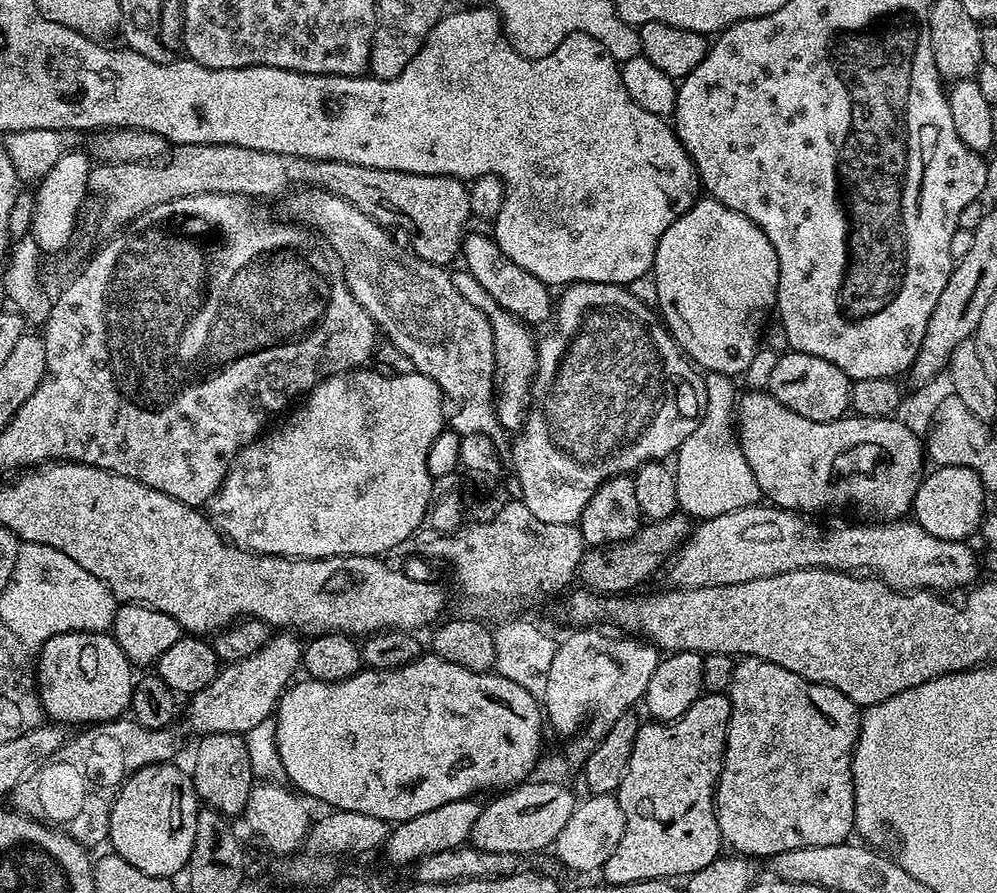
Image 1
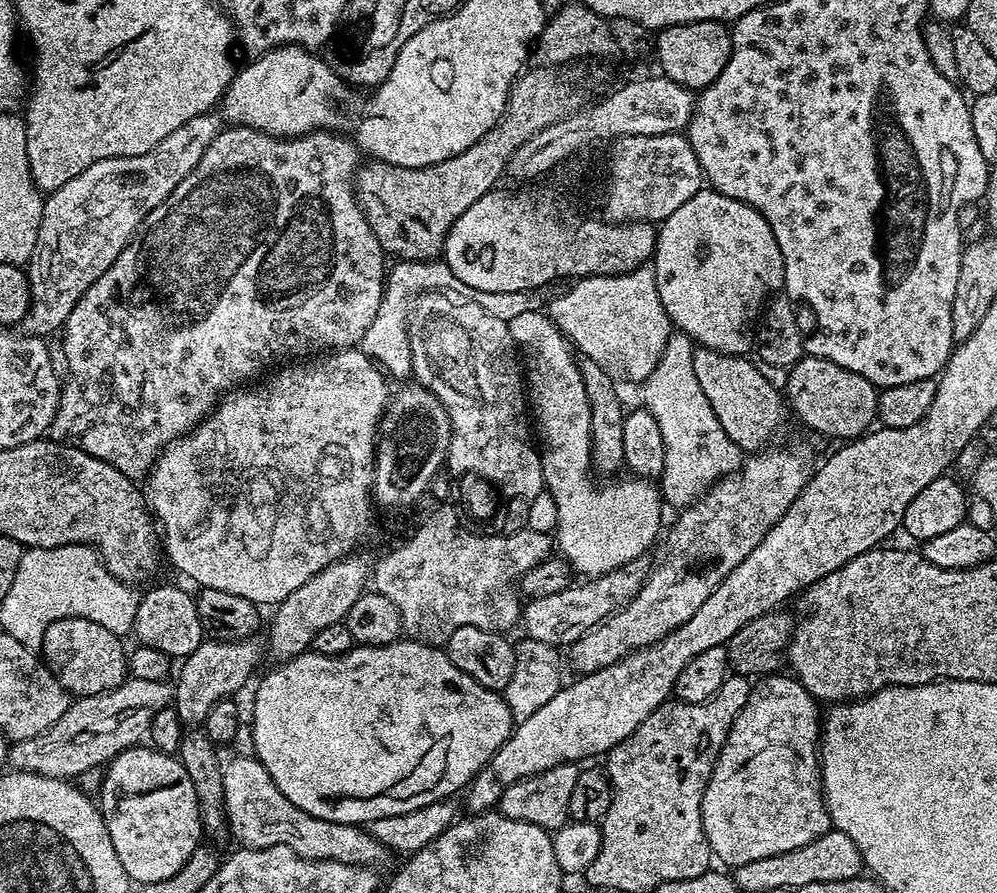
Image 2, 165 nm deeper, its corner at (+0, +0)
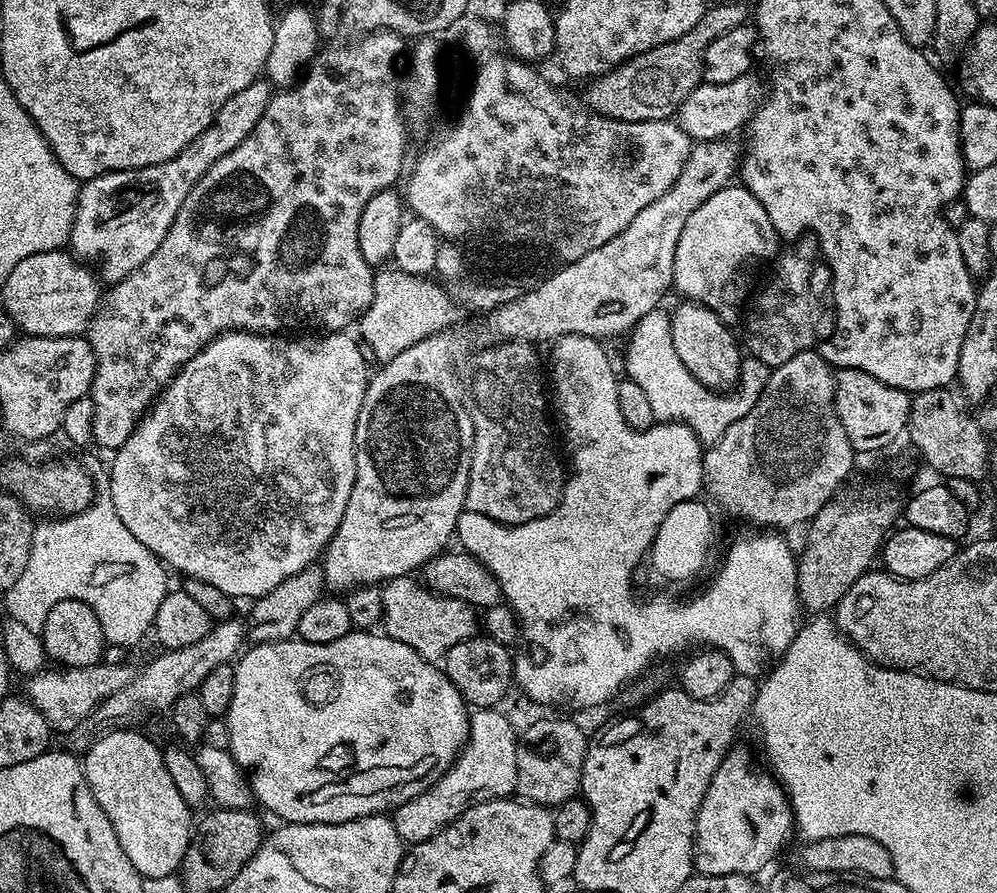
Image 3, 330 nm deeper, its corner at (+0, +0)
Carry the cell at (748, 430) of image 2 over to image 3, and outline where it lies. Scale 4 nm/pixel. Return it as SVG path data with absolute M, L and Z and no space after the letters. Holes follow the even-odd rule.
M684 300L670 312L670 338L674 341L674 351L678 353L678 358L682 358L686 370L690 370L690 374L694 374L702 386L713 388L721 394L735 389L742 363L741 345L724 325L724 318L721 313L704 304L697 304L695 300Z

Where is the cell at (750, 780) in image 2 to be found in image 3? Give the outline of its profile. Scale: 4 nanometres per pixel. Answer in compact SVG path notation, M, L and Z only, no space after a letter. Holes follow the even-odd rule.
M729 751L718 766L696 815L694 868L702 876L752 876L794 836L792 807L779 780L759 772L742 753Z

